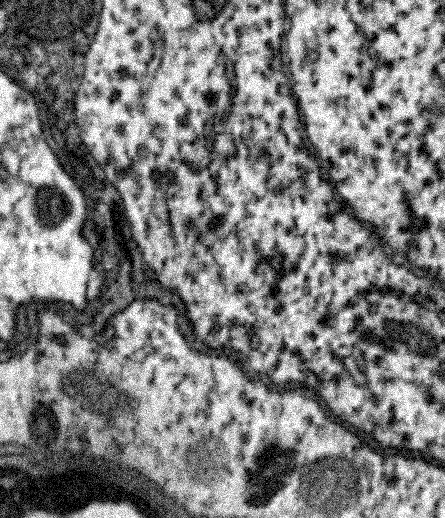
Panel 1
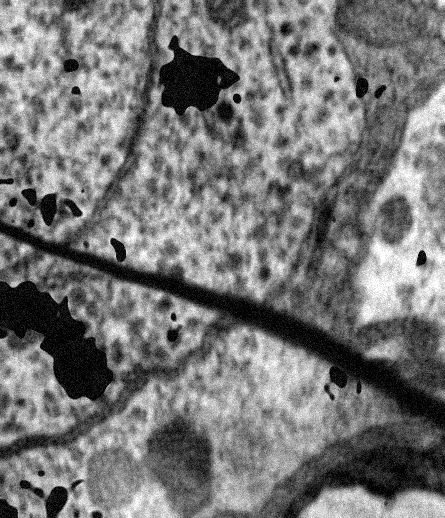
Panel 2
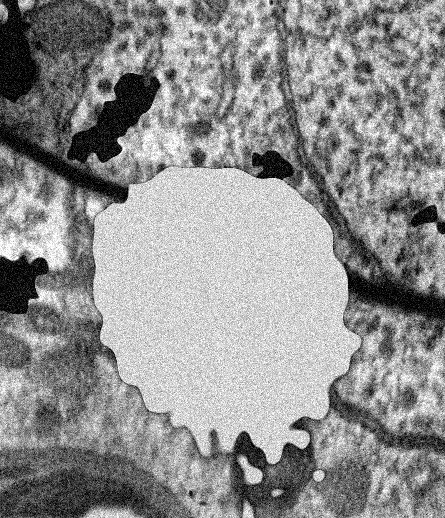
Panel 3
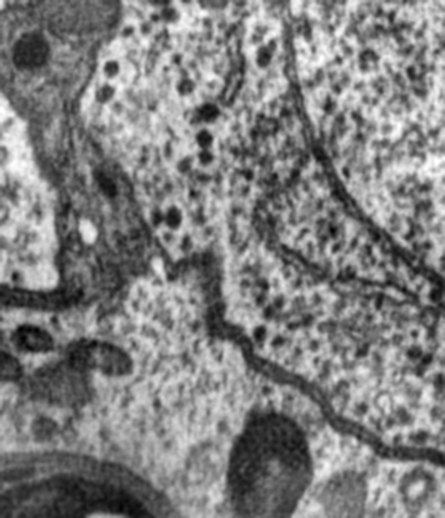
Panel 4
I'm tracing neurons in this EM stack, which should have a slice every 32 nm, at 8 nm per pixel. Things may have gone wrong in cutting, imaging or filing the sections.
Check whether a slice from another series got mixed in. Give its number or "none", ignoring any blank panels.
none

